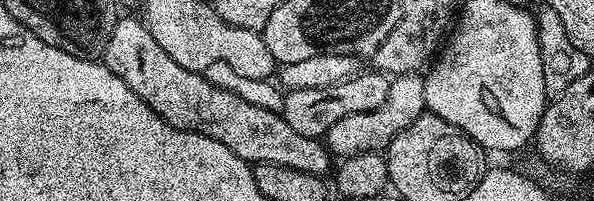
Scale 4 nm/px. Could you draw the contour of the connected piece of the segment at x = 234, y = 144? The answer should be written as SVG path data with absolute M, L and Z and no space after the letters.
M118 18L105 46L103 62L111 69L111 73L115 73L115 77L119 77L129 86L131 93L135 93L143 101L147 101L149 108L155 113L159 113L159 117L163 117L167 127L174 127L191 135L211 137L214 143L227 145L227 149L231 153L235 153L235 157L243 160L247 165L270 163L271 165L287 165L287 169L299 169L303 173L322 177L328 176L328 171L330 174L331 156L328 147L321 139L303 137L303 133L295 133L295 129L291 129L291 125L287 125L287 121L282 117L280 111L249 104L235 93L212 84L211 81L205 79L204 74L197 74L191 69L185 69L179 65L174 58L169 57L159 47L155 37L151 35L149 28L140 18Z

